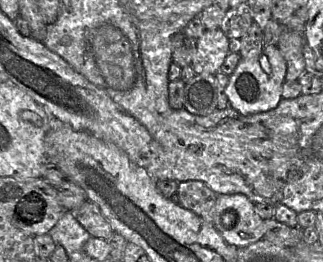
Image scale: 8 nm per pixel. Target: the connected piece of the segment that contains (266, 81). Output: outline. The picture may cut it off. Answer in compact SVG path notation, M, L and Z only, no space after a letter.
M264 45L255 55L241 58L228 76L224 89L229 107L241 115L270 111L282 100L282 86L286 76L286 61L277 45Z

